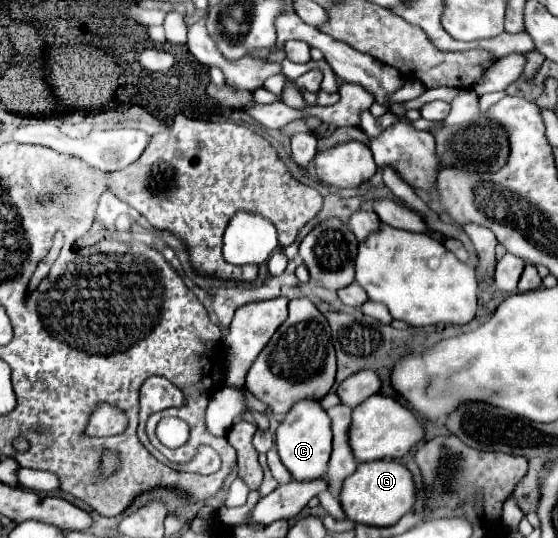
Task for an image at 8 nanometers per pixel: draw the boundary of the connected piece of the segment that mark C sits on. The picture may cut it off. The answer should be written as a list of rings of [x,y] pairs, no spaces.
[[[314,399],[298,401],[288,413],[286,419],[276,429],[276,449],[284,467],[292,473],[296,481],[316,481],[326,475],[330,451],[332,451],[332,431],[326,411]]]

